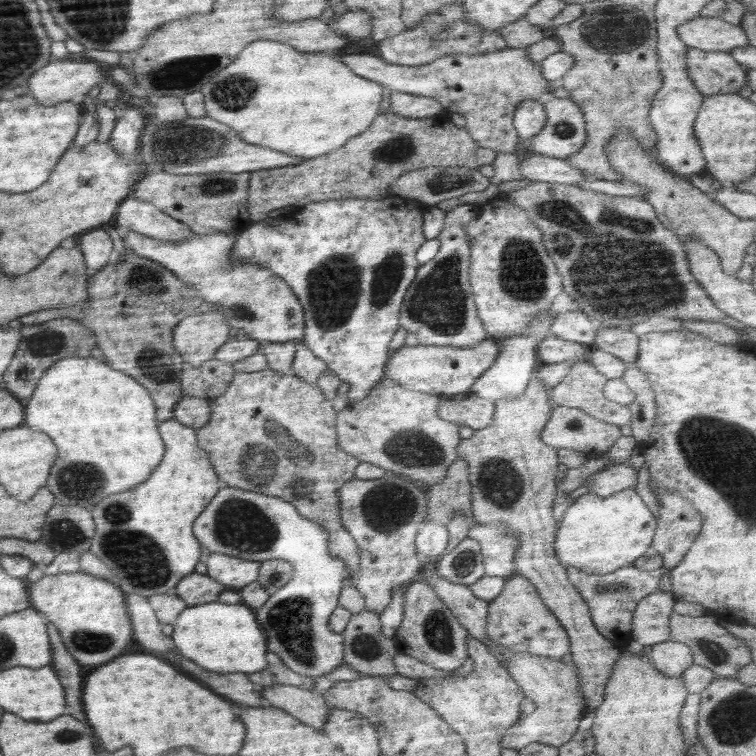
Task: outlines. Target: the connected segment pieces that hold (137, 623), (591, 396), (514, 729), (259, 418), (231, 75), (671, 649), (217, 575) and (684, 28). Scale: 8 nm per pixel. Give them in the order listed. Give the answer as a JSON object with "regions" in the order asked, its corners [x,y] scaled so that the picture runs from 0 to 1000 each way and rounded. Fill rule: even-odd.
{"regions":[[[[181,786],[165,787],[167,804],[175,824],[179,849],[185,849],[193,857],[206,857],[206,862],[233,862],[233,854],[226,841],[214,837],[214,825],[205,813],[196,790]]],[[[778,476],[759,480],[754,485],[754,491],[749,496],[749,500],[743,501],[731,515],[728,516],[730,529],[733,534],[738,537],[754,537],[754,540],[770,540],[780,550],[790,553],[791,556],[813,561],[815,563],[828,563],[833,561],[836,556],[836,546],[833,540],[828,536],[821,536],[808,529],[804,529],[798,520],[799,509],[803,500],[799,500],[798,495],[794,495],[788,489],[788,485]]],[[[664,857],[664,870],[669,873],[671,888],[685,903],[696,922],[704,923],[709,937],[696,950],[681,955],[667,968],[661,979],[661,989],[677,989],[687,993],[702,981],[717,981],[741,988],[755,978],[755,972],[766,960],[769,948],[775,944],[770,939],[770,914],[765,884],[755,876],[743,872],[728,872],[701,864],[681,864]]],[[[354,487],[341,492],[315,492],[299,519],[278,530],[278,554],[259,570],[259,582],[283,614],[292,642],[369,656],[389,668],[401,685],[426,696],[435,705],[437,734],[455,741],[459,761],[468,766],[474,762],[476,729],[451,690],[447,648],[470,632],[468,622],[478,608],[447,591],[444,552],[442,537],[431,529],[419,508],[407,508],[389,495]]],[[[341,53],[265,119],[272,153],[307,168],[331,190],[403,212],[435,204],[495,161],[509,120],[447,79],[447,74],[398,69],[373,56]]],[[[876,848],[864,851],[858,864],[860,876],[865,884],[886,897],[901,897],[917,878],[917,865],[907,852]]],[[[278,731],[275,735],[275,759],[290,771],[303,776],[320,776],[340,769],[345,743],[320,741],[312,735],[302,735],[294,731]]],[[[925,21],[894,37],[907,61],[934,69],[966,69],[991,60],[985,41],[954,26],[954,21]]]]}

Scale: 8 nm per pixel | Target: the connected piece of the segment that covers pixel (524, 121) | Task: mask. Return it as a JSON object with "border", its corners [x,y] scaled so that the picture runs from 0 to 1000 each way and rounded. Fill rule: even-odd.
{"border":[[[694,134],[683,140],[679,165],[684,172],[687,185],[706,183],[722,167],[722,147],[718,139],[712,134]]]}

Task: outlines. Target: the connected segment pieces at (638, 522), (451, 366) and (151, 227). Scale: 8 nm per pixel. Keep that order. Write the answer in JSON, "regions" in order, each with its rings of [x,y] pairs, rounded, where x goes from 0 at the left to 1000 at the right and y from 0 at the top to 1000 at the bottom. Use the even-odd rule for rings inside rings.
{"regions":[[[[825,646],[810,656],[775,652],[765,657],[738,693],[733,729],[749,751],[759,749],[776,759],[813,757],[839,745],[862,720],[869,685],[844,656],[841,646]]],[[[643,448],[630,458],[622,460],[601,460],[601,458],[566,458],[554,455],[552,458],[534,456],[519,464],[516,474],[511,478],[508,488],[513,501],[529,507],[529,509],[553,519],[573,522],[601,522],[622,519],[626,508],[656,479],[661,468],[661,451],[657,448]]],[[[167,262],[155,278],[156,302],[204,313],[204,317],[246,320],[259,308],[241,292],[229,290],[210,275],[181,262]]]]}

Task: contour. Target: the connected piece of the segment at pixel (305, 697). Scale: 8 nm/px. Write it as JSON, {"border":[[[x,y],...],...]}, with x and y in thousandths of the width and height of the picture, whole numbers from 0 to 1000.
{"border":[[[362,905],[349,907],[347,925],[354,926],[361,935],[373,938],[397,955],[425,966],[437,947],[438,934],[425,917],[386,906]]]}

